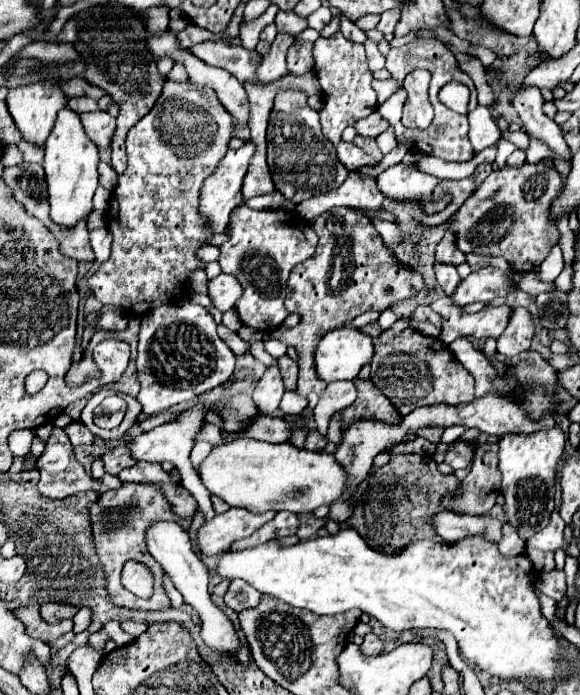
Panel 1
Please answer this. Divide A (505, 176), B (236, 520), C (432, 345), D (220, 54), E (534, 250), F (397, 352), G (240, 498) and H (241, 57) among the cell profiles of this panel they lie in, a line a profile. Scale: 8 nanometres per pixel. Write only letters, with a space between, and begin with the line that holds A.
A E
B
C F
D H
G

